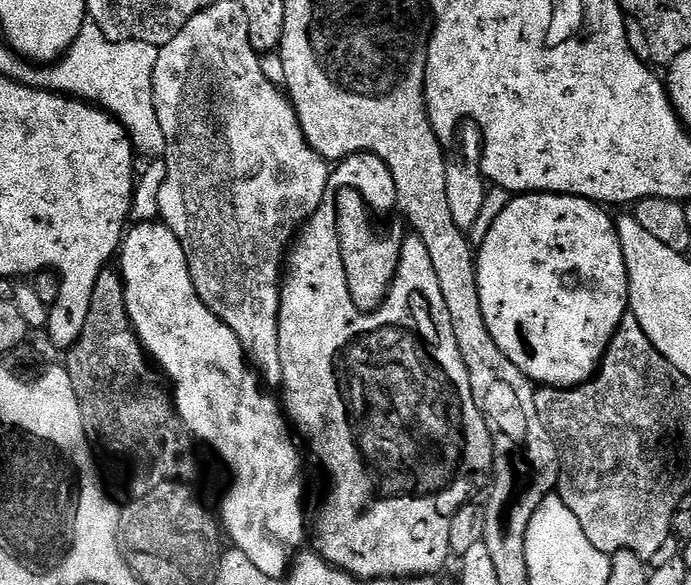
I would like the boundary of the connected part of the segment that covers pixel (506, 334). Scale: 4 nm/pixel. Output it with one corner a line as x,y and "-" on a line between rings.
529,192
516,194
511,197
509,205
502,214
494,220
486,240
475,253
476,281
478,282
478,302
482,306
482,318
486,322
486,330
490,330
490,338
522,370
522,374
529,380
540,386
550,388
577,388
585,384
587,380
596,375
600,361
604,359
604,352
608,349
608,343
615,332
621,331
620,323
624,315
629,315
629,294
626,260
623,258
622,243
616,233
616,221
612,216
608,217
601,205
583,200
580,196
557,196
554,192

